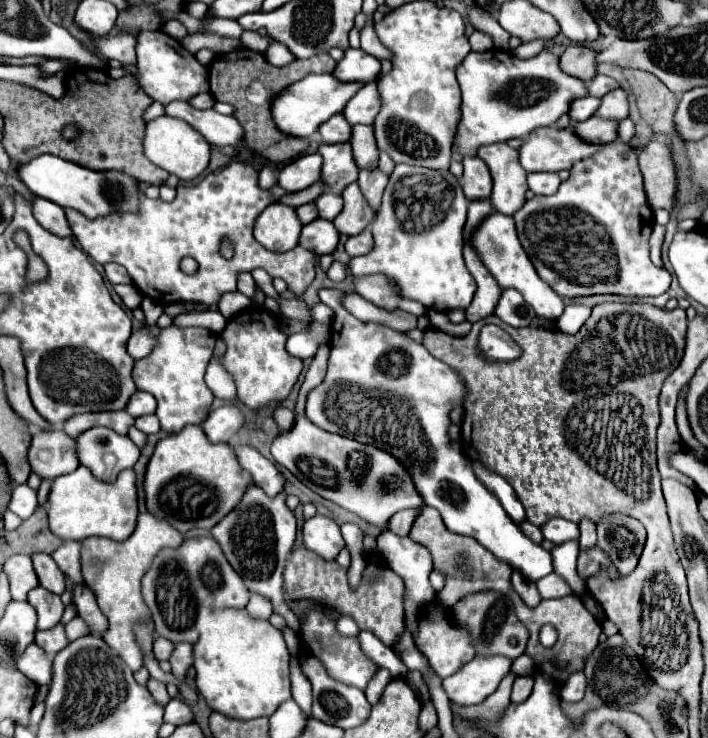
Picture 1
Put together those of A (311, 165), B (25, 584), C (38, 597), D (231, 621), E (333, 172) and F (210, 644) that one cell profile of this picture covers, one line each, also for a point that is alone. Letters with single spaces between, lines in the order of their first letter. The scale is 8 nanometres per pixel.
A
B
C
D F
E

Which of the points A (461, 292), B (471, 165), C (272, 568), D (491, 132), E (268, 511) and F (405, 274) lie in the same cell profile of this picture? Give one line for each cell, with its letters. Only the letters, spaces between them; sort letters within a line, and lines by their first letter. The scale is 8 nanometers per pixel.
A F
B
C E
D

